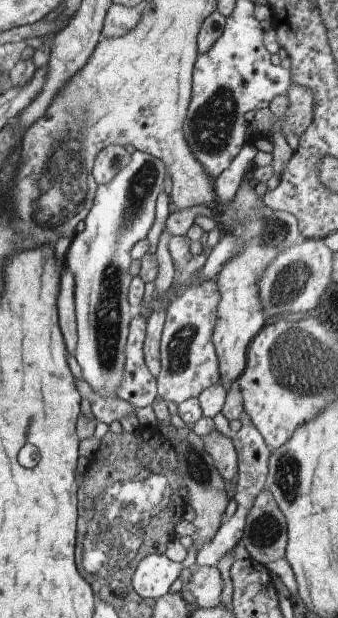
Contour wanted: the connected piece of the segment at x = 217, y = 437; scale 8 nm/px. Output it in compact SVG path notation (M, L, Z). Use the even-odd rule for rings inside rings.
M216 429L203 439L206 450L214 459L219 475L228 486L231 485L231 479L238 472L238 453L233 442Z

